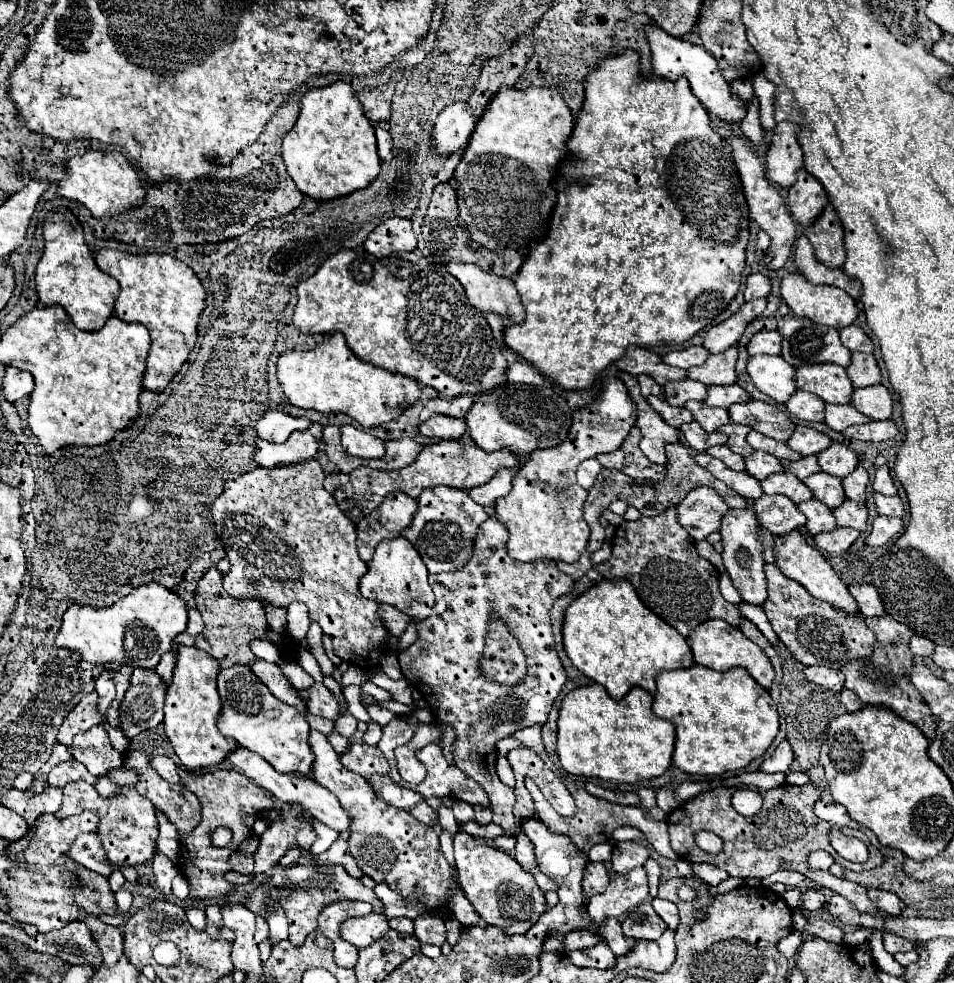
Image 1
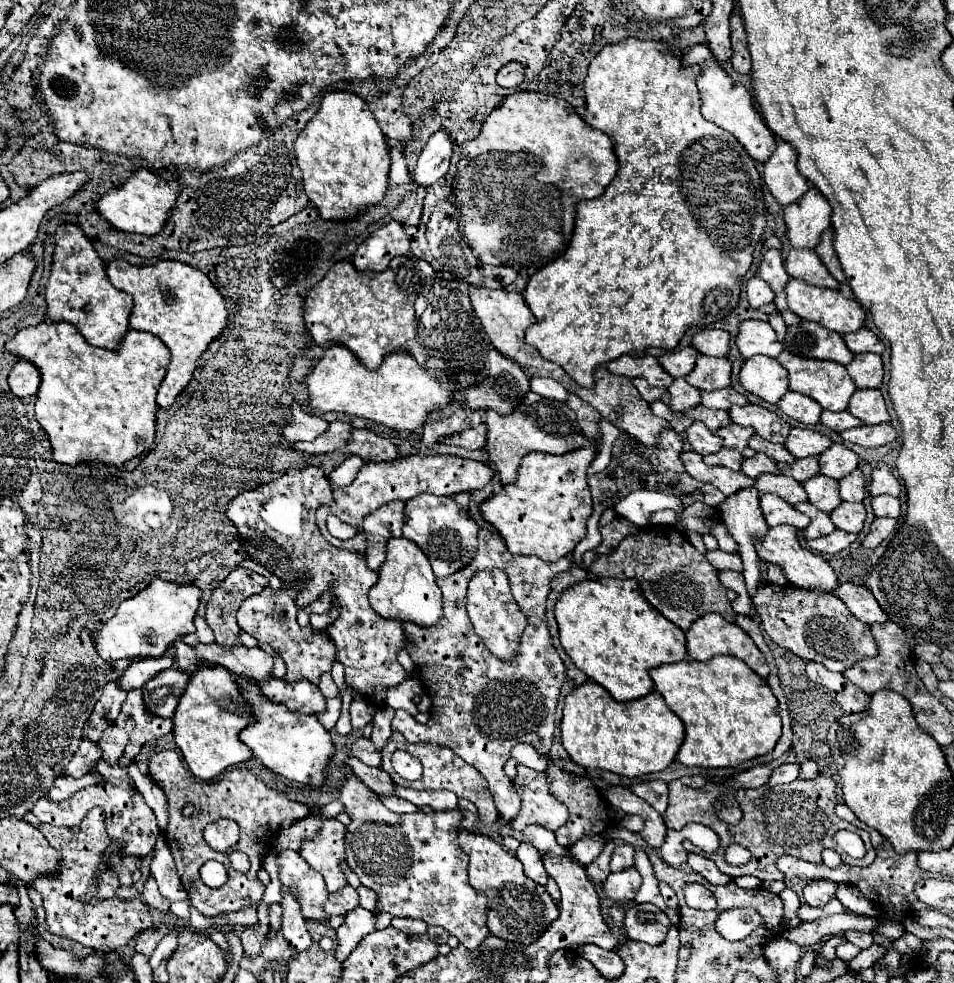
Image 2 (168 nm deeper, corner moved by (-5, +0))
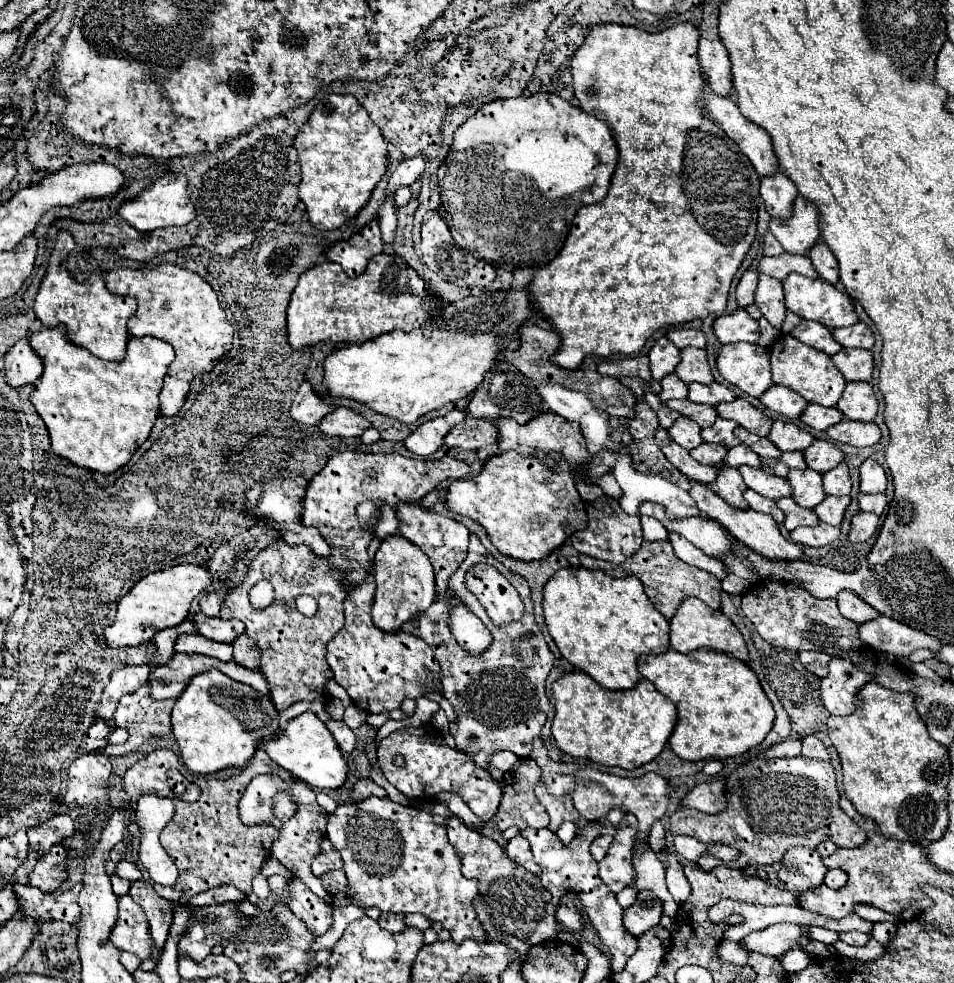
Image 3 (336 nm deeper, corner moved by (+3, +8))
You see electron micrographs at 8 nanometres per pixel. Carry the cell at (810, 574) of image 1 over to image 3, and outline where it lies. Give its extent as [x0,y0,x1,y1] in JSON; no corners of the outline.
[690,481,810,561]

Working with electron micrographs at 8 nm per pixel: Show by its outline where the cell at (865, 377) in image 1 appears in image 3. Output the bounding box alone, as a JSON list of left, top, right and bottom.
[832,349,874,381]

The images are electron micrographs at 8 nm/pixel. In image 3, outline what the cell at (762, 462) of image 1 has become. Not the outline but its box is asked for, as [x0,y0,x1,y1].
[724,443,762,469]

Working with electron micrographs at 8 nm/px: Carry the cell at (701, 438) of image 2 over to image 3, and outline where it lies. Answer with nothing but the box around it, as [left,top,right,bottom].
[668,417,704,449]

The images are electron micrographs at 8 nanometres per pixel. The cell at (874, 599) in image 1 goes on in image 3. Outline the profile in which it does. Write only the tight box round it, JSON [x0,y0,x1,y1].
[836,591,878,625]

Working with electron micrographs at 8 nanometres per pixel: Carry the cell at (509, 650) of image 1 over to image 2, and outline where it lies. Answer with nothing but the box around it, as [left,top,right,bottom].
[466,569,528,661]

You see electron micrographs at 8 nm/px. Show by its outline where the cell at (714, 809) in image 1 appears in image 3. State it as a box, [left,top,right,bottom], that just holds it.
[670,757,866,871]

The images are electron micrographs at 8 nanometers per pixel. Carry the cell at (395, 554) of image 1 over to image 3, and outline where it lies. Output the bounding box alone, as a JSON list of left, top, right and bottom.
[372,535,436,631]

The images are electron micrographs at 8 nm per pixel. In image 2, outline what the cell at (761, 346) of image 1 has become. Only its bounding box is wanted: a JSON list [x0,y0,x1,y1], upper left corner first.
[736,321,782,359]

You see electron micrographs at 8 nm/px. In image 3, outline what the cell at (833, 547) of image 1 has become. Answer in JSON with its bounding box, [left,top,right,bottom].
[790,523,840,547]

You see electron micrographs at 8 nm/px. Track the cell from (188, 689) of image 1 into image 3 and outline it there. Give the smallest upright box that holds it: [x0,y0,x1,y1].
[172,669,278,775]

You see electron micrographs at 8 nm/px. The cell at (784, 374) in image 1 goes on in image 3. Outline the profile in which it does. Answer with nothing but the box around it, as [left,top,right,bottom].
[718,343,772,397]

